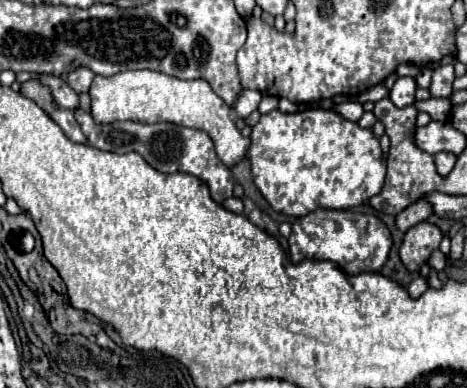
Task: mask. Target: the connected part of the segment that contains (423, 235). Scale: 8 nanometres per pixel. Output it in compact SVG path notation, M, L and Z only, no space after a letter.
M422 221L422 223L414 225L412 229L406 231L404 243L400 247L400 259L402 259L402 263L410 271L416 271L422 263L428 261L430 253L434 249L438 249L442 237L444 237L442 231L436 225L428 223L428 221Z

